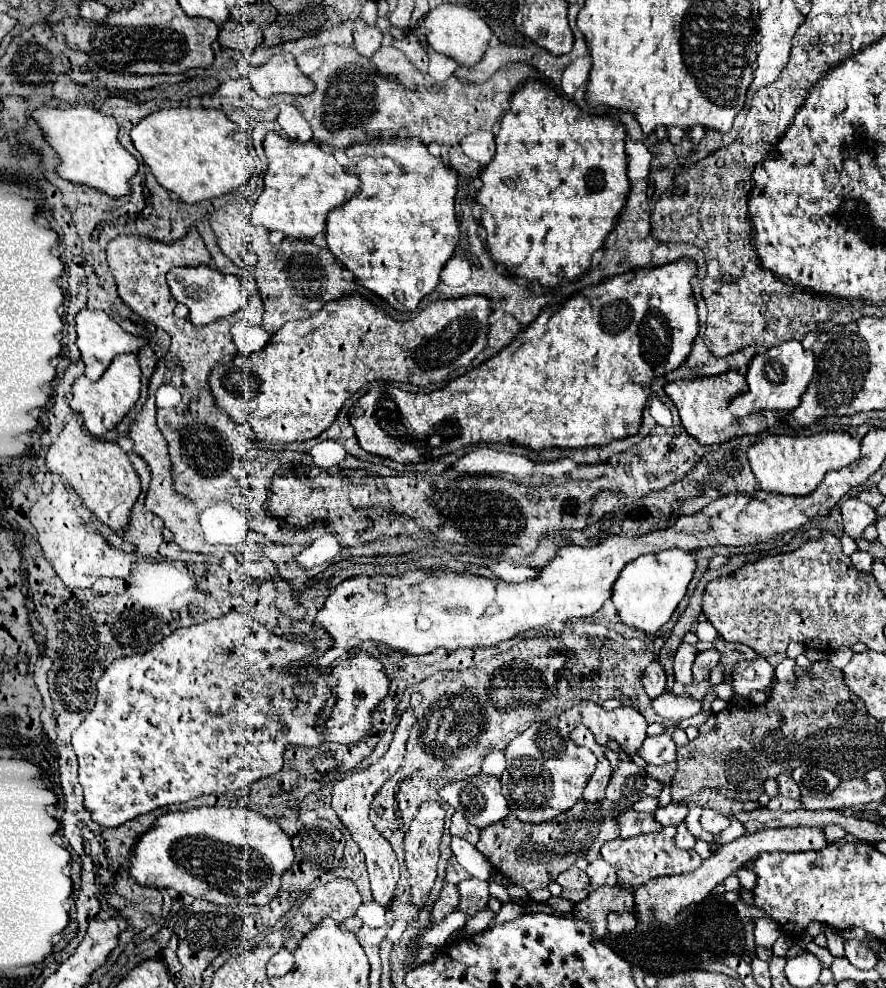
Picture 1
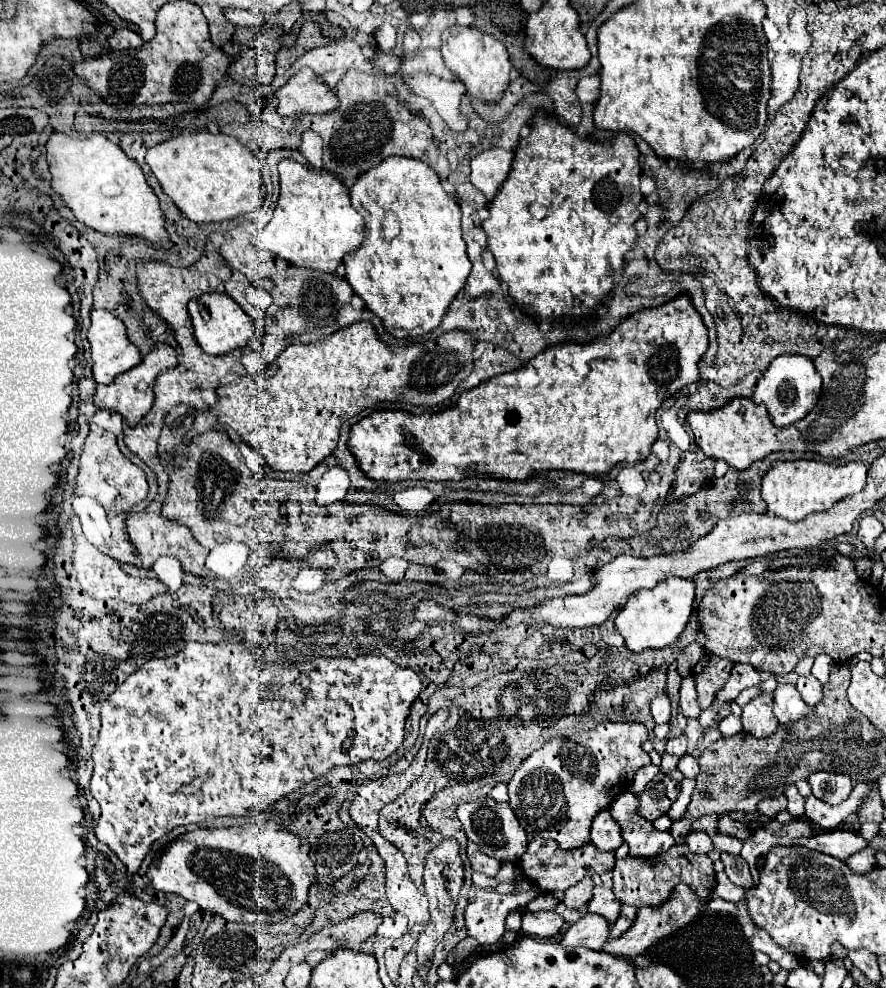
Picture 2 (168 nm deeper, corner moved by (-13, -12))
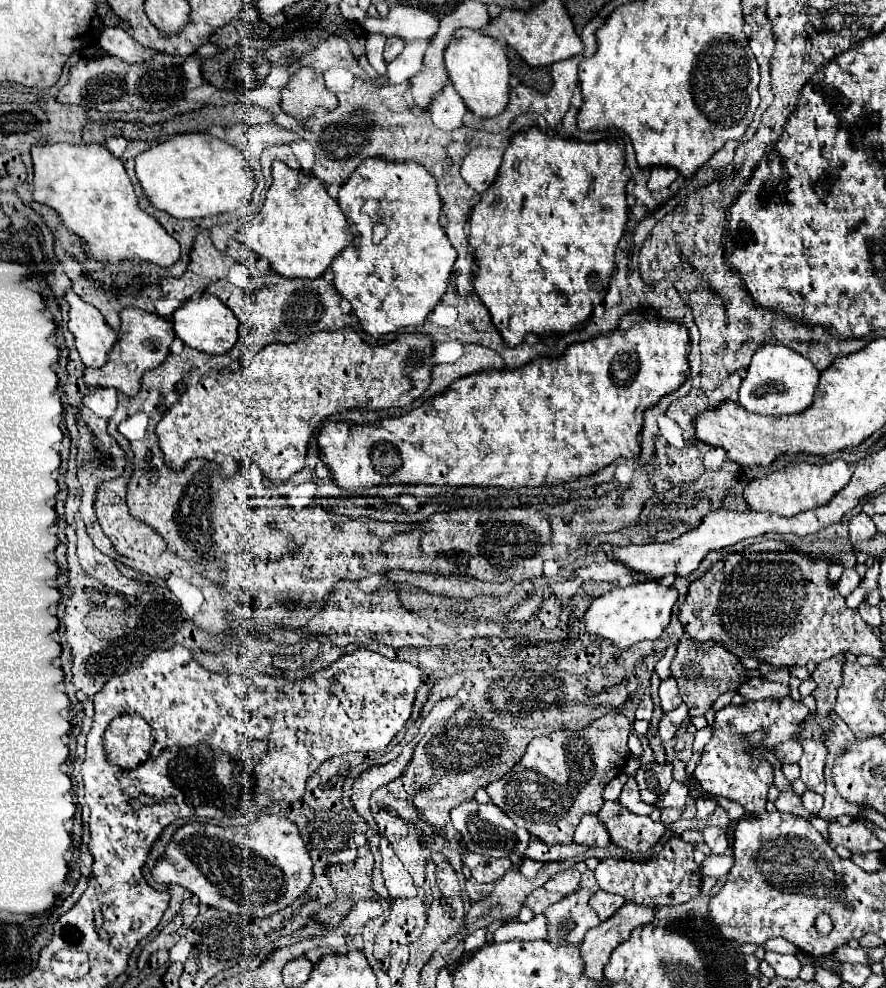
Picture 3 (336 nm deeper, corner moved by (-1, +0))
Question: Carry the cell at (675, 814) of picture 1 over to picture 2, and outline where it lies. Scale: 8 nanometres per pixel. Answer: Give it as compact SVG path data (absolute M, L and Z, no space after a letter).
M692 831L686 837L686 845L692 849L692 853L710 853L714 849L710 837L702 831Z

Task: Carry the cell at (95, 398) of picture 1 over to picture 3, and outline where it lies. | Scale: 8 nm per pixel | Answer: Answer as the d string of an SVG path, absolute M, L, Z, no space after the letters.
M132 307L124 309L120 313L120 319L120 337L108 355L108 363L100 369L86 369L84 383L88 387L114 387L116 391L122 391L126 397L134 397L140 391L142 373L158 367L168 357L168 345L174 339L174 329L172 323L168 323L160 315L152 315Z

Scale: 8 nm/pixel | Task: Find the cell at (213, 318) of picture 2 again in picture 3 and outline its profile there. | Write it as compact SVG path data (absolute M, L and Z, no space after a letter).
M204 293L200 299L188 299L182 309L178 309L172 315L172 323L174 323L174 331L176 335L192 349L198 351L206 351L206 353L226 353L232 349L232 345L238 339L238 319L236 315L218 299L212 297L208 293Z

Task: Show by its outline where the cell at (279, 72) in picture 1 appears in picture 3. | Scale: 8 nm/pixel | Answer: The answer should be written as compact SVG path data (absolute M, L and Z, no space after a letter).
M300 67L296 73L292 73L280 97L282 111L296 119L312 117L314 109L318 107L332 111L336 109L336 105L338 99L330 89L326 89L322 73L316 73L314 69L308 67Z

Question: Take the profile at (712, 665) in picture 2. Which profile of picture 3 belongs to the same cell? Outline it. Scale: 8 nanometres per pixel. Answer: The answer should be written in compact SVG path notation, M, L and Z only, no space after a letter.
M684 639L678 645L676 657L672 661L672 675L678 679L682 701L688 705L692 717L704 715L722 693L728 689L738 689L740 683L746 681L744 667L734 653L728 653L728 649L716 643L700 643L692 639Z

